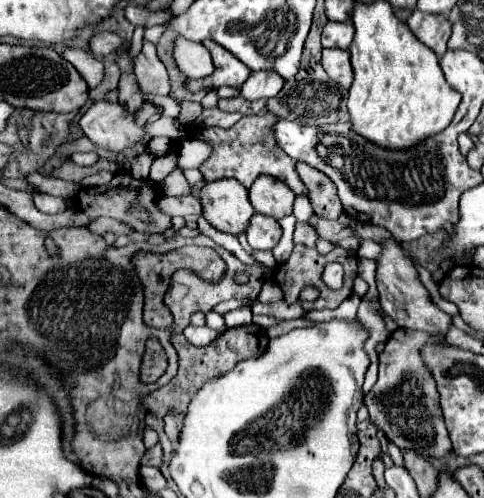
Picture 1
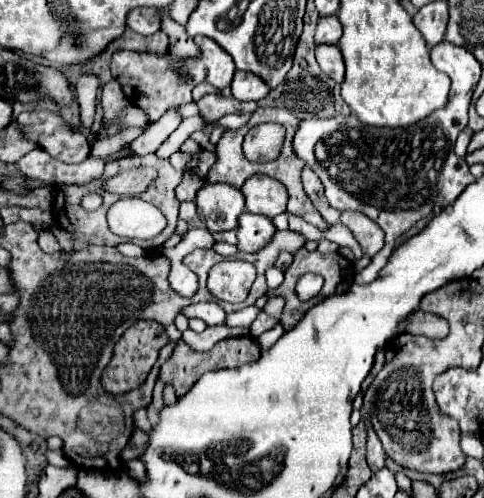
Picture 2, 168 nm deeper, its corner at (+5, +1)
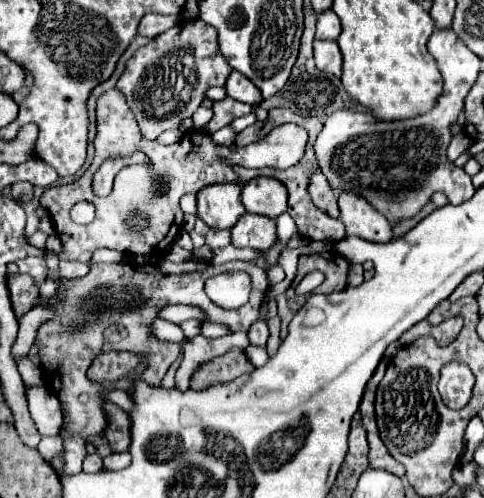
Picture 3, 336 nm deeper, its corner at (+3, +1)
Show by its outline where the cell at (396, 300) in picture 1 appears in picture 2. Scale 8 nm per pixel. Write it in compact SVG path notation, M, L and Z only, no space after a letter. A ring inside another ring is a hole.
M355 210L341 212L341 224L345 224L353 238L359 242L363 256L354 262L355 272L359 273L371 262L371 259L383 248L383 230L371 222L365 214L359 214Z

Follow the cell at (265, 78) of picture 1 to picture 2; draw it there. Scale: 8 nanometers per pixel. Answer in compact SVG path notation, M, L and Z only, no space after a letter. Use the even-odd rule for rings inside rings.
M237 72L233 76L231 90L233 90L233 98L237 98L237 100L255 100L255 102L269 94L267 84L259 82L259 78L255 74L247 74L247 72Z

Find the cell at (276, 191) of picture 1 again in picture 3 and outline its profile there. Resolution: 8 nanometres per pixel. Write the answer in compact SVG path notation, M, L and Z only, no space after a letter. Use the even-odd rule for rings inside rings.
M253 178L243 186L243 206L247 212L277 218L287 210L287 190L275 178Z

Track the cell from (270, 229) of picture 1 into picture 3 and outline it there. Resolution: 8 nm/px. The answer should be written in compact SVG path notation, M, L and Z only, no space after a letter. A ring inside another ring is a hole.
M245 212L239 222L231 228L231 244L237 248L257 248L257 250L267 250L275 244L277 240L277 228L275 220L259 214Z

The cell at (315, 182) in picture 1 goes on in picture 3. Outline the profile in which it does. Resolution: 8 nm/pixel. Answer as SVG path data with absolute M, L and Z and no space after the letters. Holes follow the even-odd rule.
M315 172L309 182L309 194L311 200L319 210L323 210L331 218L339 218L339 208L337 208L337 192L329 190L329 182L325 182L325 176L321 172Z

